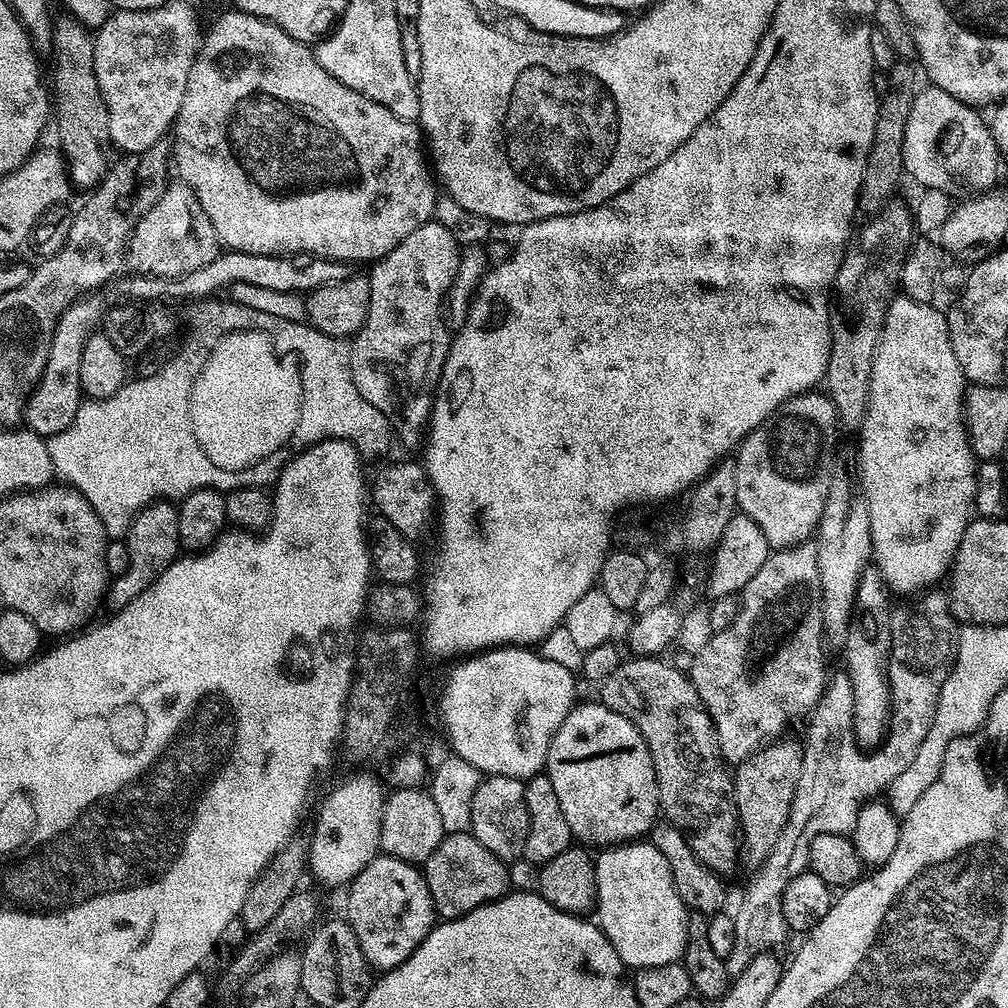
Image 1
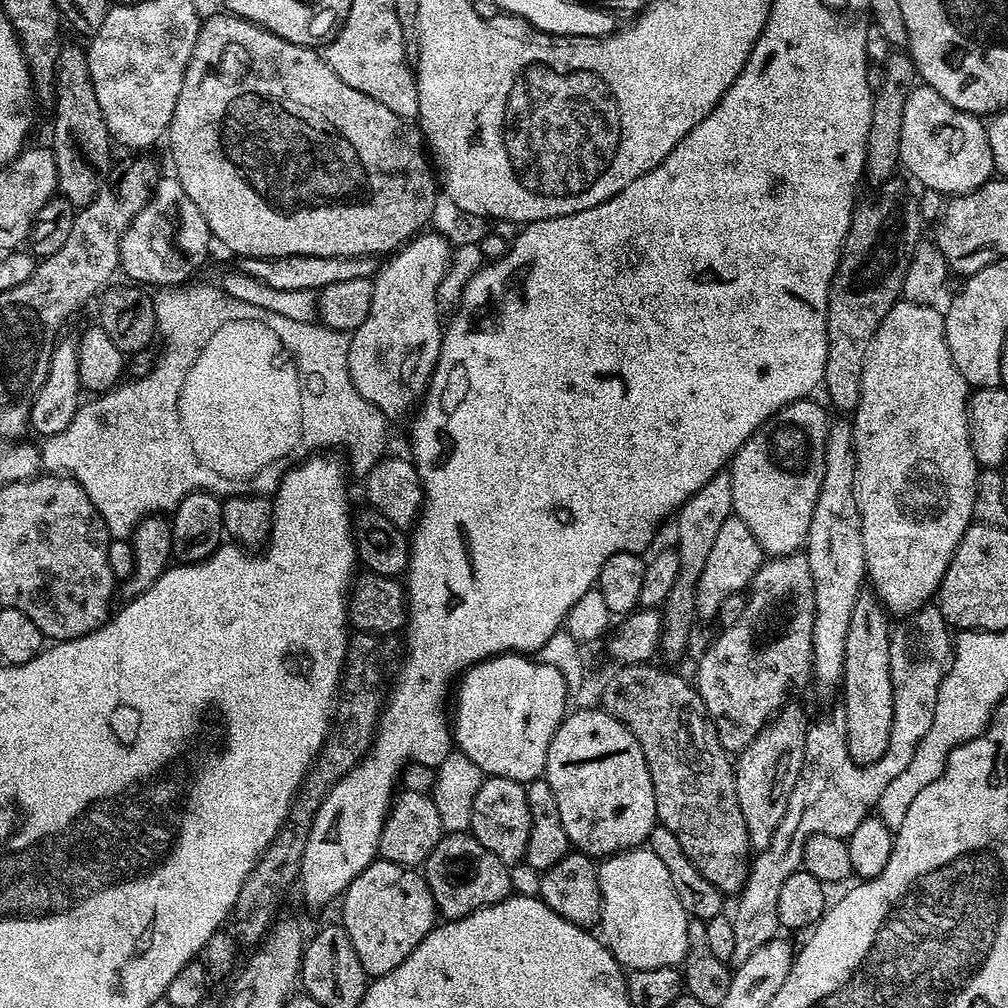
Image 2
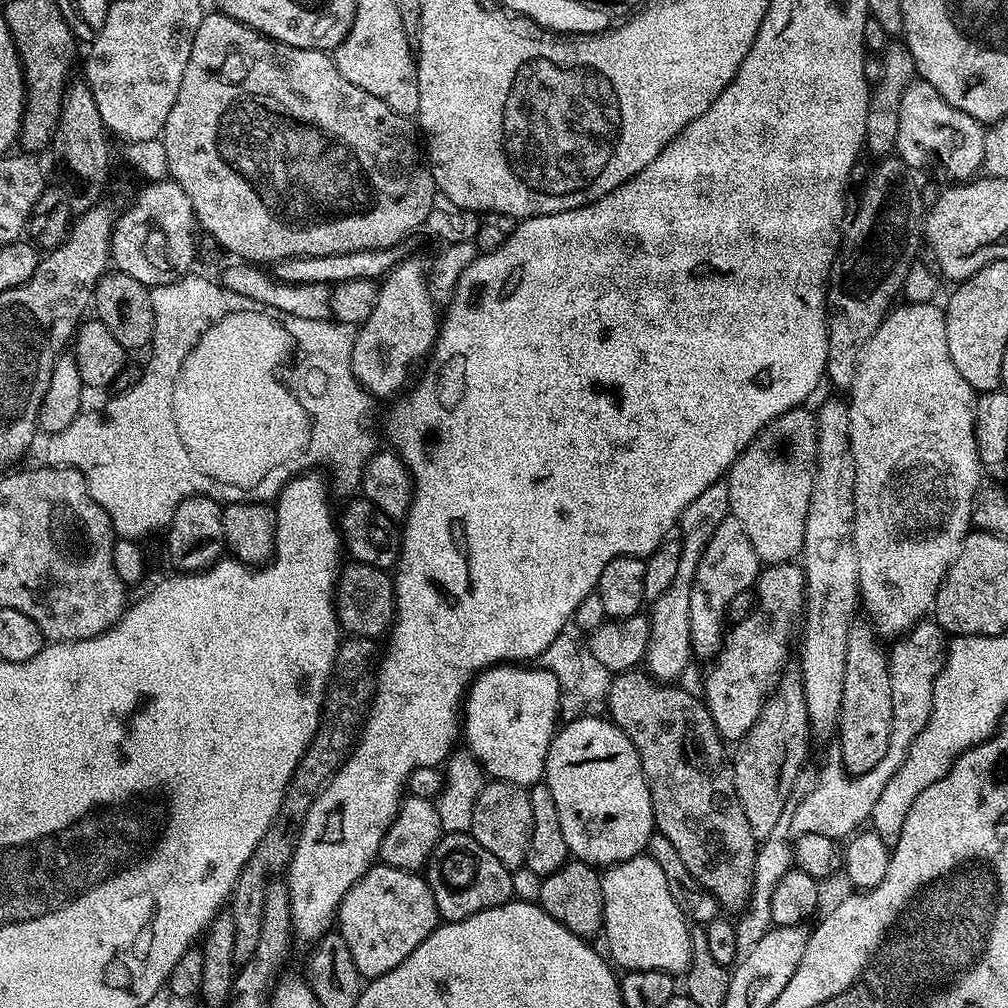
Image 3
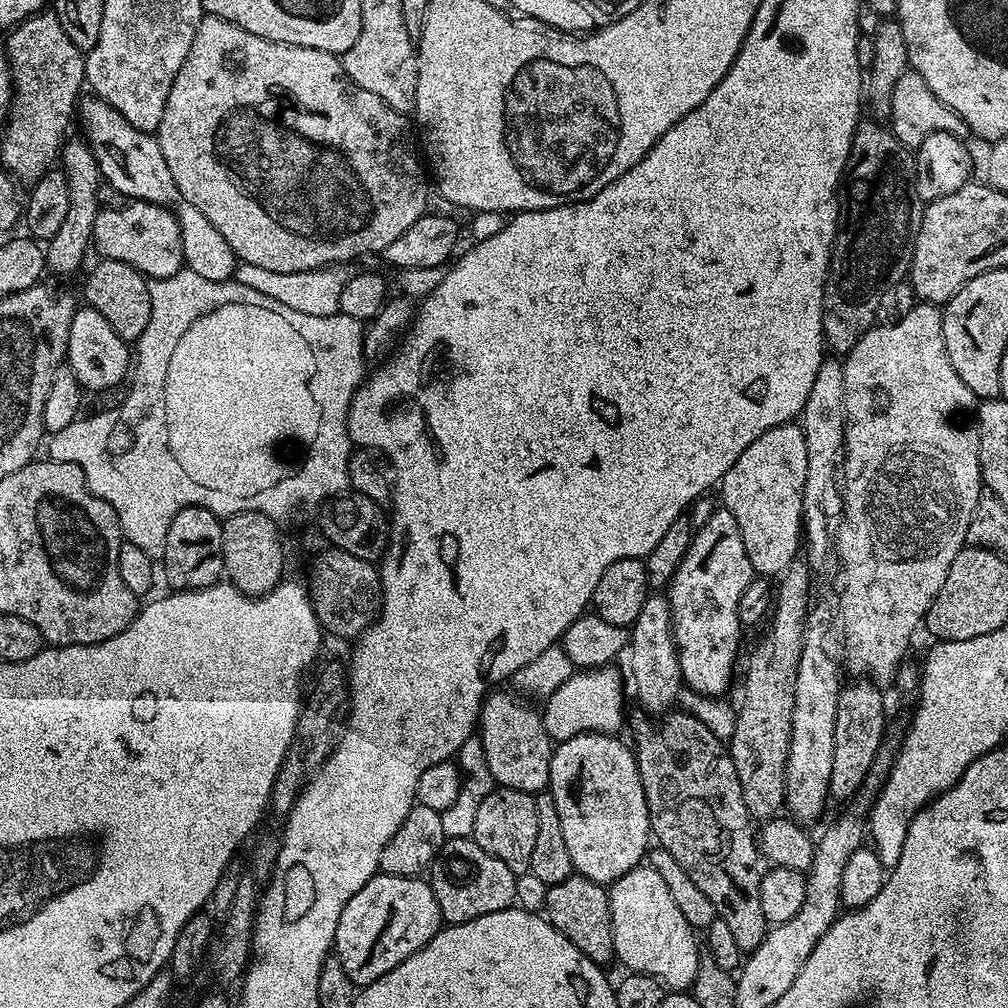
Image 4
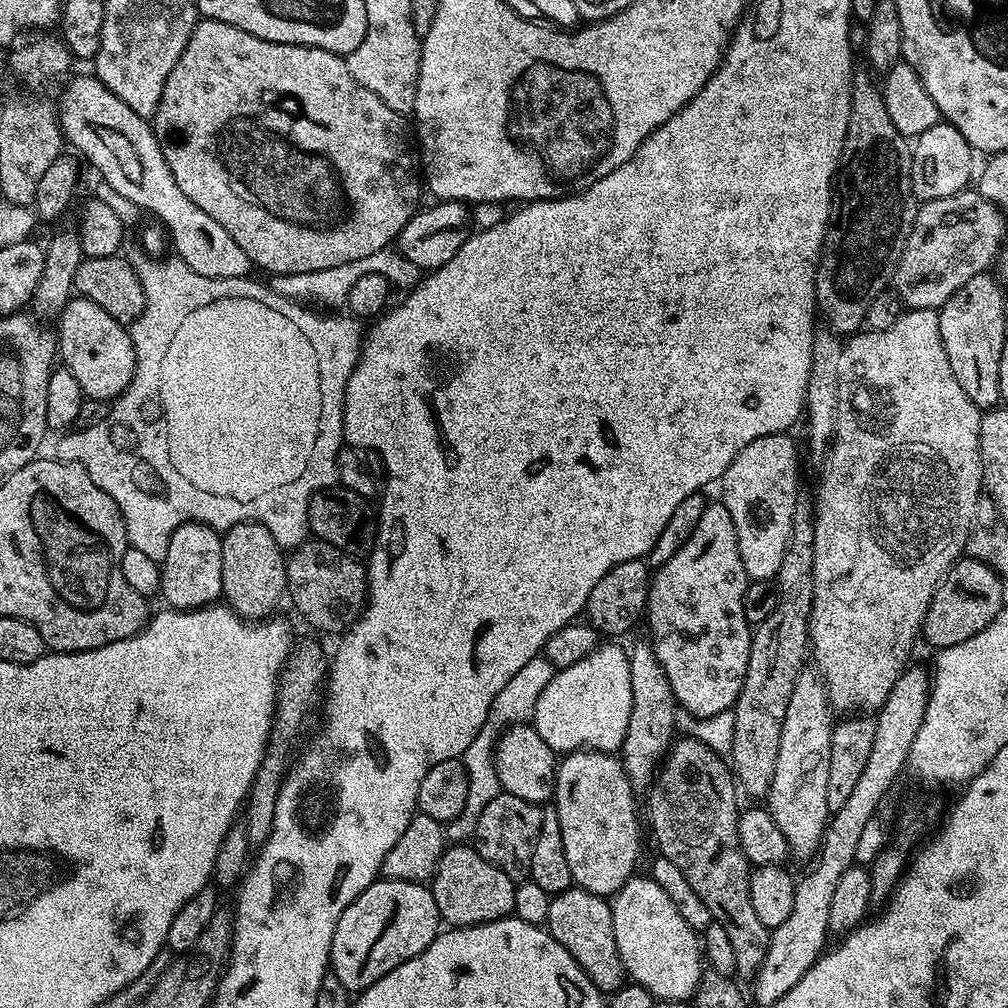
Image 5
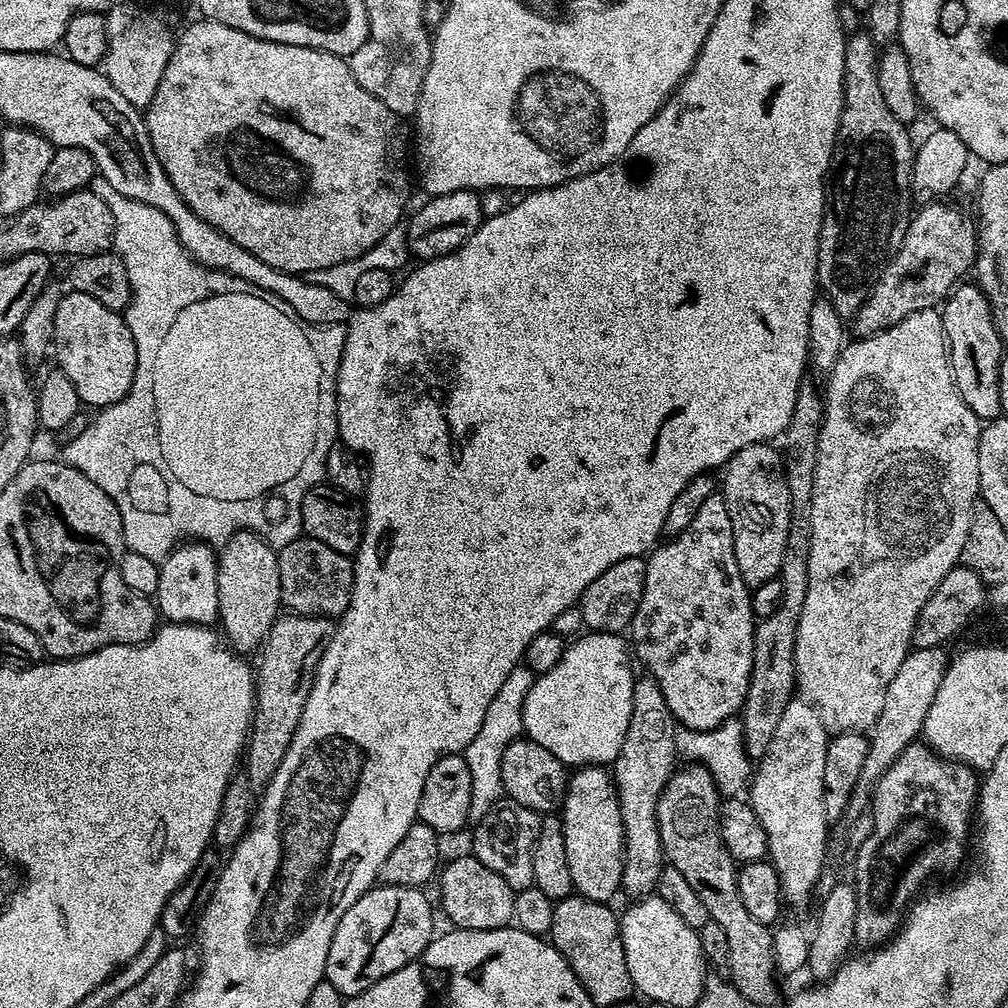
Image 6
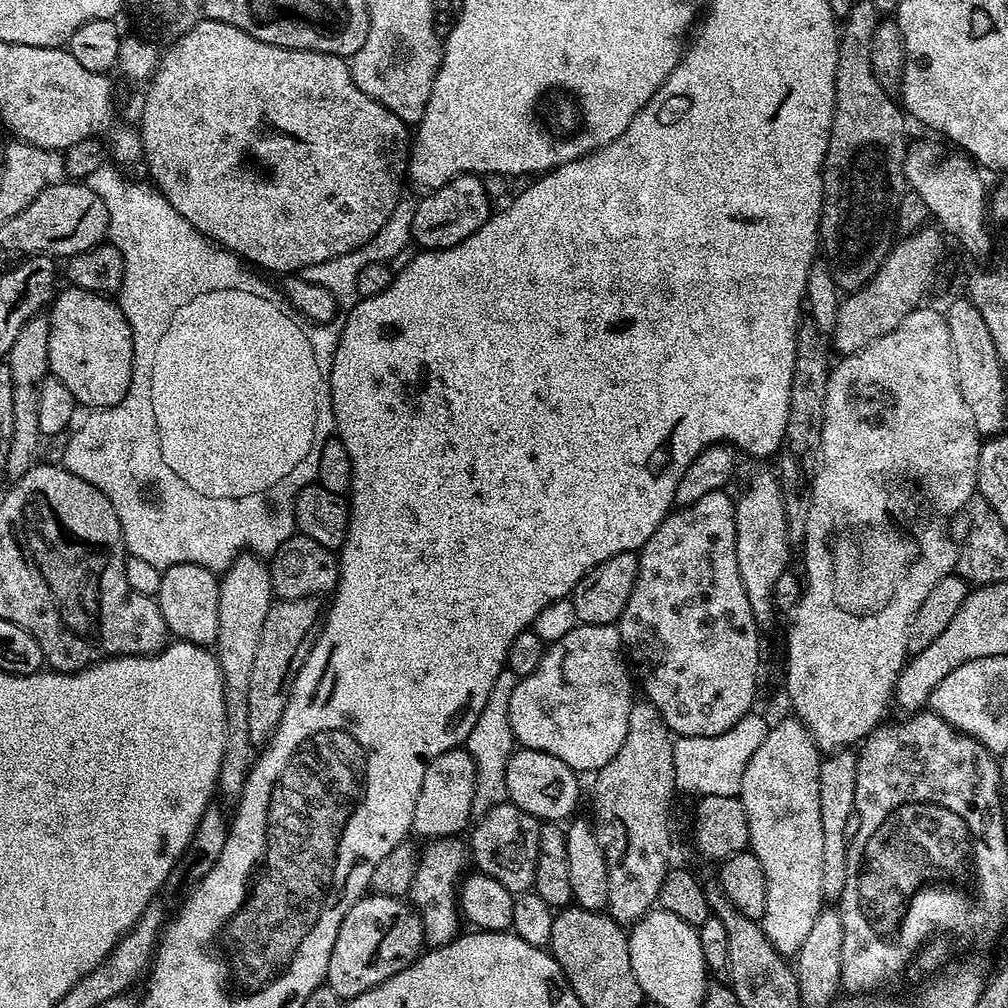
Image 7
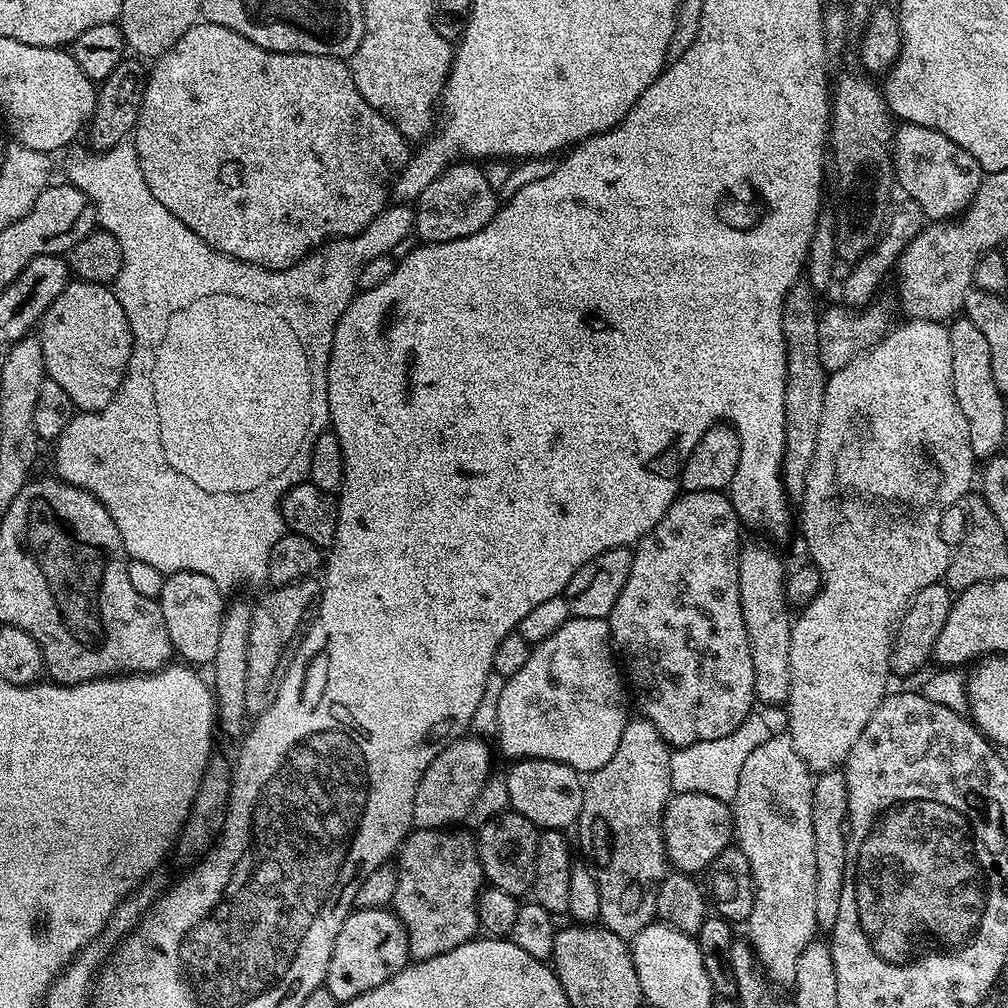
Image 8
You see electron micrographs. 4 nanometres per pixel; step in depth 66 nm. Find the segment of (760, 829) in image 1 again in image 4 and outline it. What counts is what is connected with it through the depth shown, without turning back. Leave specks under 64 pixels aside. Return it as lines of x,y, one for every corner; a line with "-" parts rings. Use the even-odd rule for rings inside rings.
804,558
792,560
790,566
779,573
768,633
748,664
744,701
738,704
730,755
734,770
738,770
738,782
742,786
749,817
756,822
773,819
779,813
776,811
786,804
784,783
794,718
794,686
798,678
798,661
802,658
804,631
810,623
808,603
812,600
812,579
814,573

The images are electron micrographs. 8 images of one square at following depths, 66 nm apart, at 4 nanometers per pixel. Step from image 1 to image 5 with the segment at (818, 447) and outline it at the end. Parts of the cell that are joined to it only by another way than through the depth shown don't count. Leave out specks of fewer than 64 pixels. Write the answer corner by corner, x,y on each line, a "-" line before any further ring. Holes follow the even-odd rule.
775,432
754,438
727,461
728,469
720,480
719,499
730,510
730,518
734,518
738,554
749,581
772,580
778,574
778,566
782,566
782,554
786,554
796,502
801,495
800,456
790,437

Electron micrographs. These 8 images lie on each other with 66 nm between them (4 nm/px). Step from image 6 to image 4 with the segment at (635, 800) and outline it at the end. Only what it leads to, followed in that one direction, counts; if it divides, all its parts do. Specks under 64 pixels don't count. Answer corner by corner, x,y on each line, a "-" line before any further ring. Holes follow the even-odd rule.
649,594
646,598
642,614
638,614
638,618
630,626
630,651
627,656
637,702
648,712
664,714
675,709
682,681
676,643
672,637
672,607
668,605
667,595

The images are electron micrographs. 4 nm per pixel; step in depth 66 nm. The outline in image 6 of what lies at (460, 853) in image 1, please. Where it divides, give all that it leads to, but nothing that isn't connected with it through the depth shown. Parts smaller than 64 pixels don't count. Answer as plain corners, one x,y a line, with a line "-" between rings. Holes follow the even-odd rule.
471,854
456,856
447,864
448,861
438,872
438,881
440,880
438,908
439,911
441,908
448,915
449,925
470,930
498,930
512,924
516,893
512,891
510,886
506,886
505,880
500,875
494,874
494,870
488,869
487,866
482,866
482,862
478,862
478,858

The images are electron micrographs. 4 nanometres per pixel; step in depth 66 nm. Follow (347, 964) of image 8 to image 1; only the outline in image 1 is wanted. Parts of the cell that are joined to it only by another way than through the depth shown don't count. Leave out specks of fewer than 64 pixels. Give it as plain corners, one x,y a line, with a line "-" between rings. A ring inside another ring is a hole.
378,854
347,885
348,925
362,946
369,966
376,970
397,968
426,939
438,917
428,893
423,871
393,856

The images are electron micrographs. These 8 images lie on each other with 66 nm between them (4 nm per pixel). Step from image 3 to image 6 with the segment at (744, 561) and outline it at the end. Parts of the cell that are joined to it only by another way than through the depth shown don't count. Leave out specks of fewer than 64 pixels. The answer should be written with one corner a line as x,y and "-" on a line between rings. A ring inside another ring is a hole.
714,494
702,502
702,510
694,517
694,522
686,526
677,536
665,539
657,543
651,552
647,553
646,559
646,586
642,590
642,602
638,602
638,610
634,614
630,625
630,644
634,649
634,656
648,667
647,675
656,681
662,690
662,698
666,698
666,706
670,706
670,714
676,720
677,725
693,728
694,731
709,731
727,719
735,717
743,709
746,690
750,686
750,674
754,666
754,638
756,637
757,617
752,614
752,597
750,586
742,578
738,570
738,558
734,558
734,530
730,526
730,514
726,510
726,502
723,495

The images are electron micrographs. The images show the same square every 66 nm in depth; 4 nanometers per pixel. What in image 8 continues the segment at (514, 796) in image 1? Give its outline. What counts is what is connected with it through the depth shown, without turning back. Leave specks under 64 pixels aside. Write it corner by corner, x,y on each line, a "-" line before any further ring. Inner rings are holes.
511,810
490,818
479,825
476,849
482,862
485,881
498,890
506,890
506,894
524,898
532,891
534,882
534,866
538,854
538,842
541,829
536,827
530,818

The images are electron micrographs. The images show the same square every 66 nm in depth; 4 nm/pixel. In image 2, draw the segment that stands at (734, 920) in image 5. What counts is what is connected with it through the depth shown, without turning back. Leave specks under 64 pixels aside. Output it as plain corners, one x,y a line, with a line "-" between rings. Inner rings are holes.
655,663
646,664
626,664
617,667
616,673
609,680
603,681
603,711
609,712
614,718
618,718
618,722
625,724
630,730
630,734
634,734
634,738
638,738
638,746
642,746
642,754
646,754
646,762
650,770
650,782
654,782
654,798
656,799
656,819
666,830
670,830
670,834
674,834
674,838
678,838
678,842
682,842
682,850
686,850
686,858
690,858
690,862
694,862
694,866
698,866
698,870
702,874
702,878
706,878
706,882
710,882
718,891
725,894
739,894
743,892
744,885
748,883
748,873
750,871
750,845
748,842
748,831
746,830
746,818
742,818
742,806
738,806
738,794
736,793
736,770
733,761
730,759
729,753
724,751
720,735
716,732
716,726
712,719
708,717
706,706
702,702
700,693
689,681
683,680
675,671
667,672
664,668
655,668

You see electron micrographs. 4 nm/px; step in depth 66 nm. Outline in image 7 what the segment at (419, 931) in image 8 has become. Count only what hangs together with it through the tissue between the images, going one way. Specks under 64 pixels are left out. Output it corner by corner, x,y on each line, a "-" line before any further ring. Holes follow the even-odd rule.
445,838
425,843
425,848
419,853
420,861
416,867
412,889
407,894
407,899
420,915
424,939
432,946
450,943
461,931
462,913
458,893
460,881
466,875
464,867
469,867
470,864
469,849
465,841
464,844
462,841
460,838

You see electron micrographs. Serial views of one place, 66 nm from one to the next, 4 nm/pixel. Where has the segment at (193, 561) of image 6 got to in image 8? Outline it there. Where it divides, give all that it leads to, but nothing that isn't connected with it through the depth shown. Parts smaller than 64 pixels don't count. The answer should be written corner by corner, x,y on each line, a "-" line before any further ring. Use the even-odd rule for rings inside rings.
174,572
165,579
162,586
162,594
159,598
162,618
166,618
166,634
170,634
173,653
181,661
192,666
200,664
211,665
218,651
218,642
221,640
221,631
226,607
225,593
220,591
206,574
194,574
193,572

